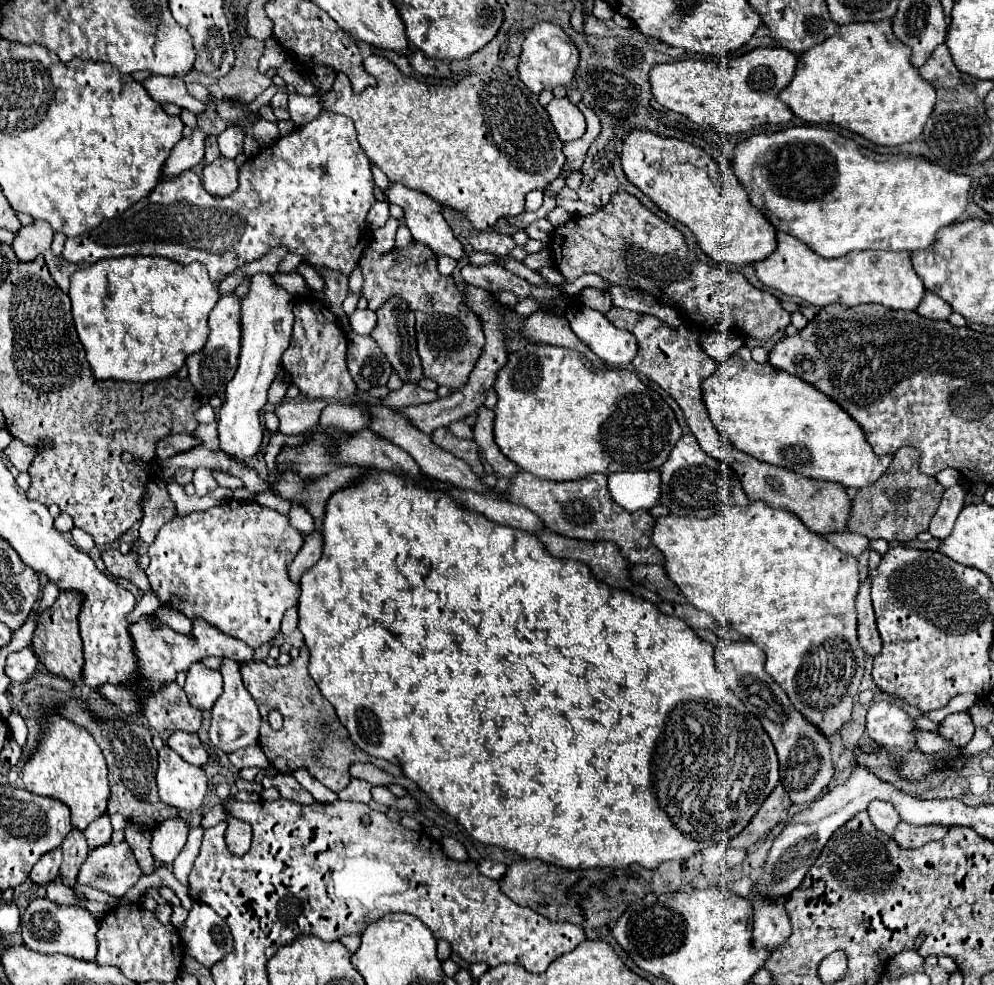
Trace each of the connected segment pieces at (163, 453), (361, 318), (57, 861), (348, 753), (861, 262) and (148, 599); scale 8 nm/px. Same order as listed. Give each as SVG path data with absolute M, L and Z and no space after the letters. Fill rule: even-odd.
M168 435L156 443L156 457L168 459L180 451L188 451L196 447L198 441L192 435Z
M356 309L352 315L350 315L350 325L354 329L354 333L358 335L370 335L374 325L376 325L376 313L372 309Z
M52 849L50 853L46 853L44 857L40 857L40 861L34 865L30 877L36 885L48 883L58 875L58 869L62 865L62 849Z
M306 645L300 647L300 657L290 661L286 667L268 667L264 661L260 663L242 663L240 673L246 689L254 697L260 715L262 715L262 729L260 729L260 747L266 753L270 765L280 773L292 773L296 769L308 769L314 779L318 779L322 785L326 785L326 777L340 775L346 771L352 763L374 763L376 767L384 769L386 773L392 773L394 777L402 775L402 769L394 763L388 763L384 759L372 759L362 749L358 749L352 739L348 737L346 727L338 721L334 707L322 697L320 689L314 685L310 673L308 673L308 661L310 653ZM272 709L278 709L282 713L284 725L280 731L274 731L268 723L268 713Z
M778 233L776 253L766 261L758 261L754 267L764 285L782 291L788 297L800 297L816 307L832 303L850 307L860 303L880 303L890 309L916 311L926 293L922 279L912 269L910 253L906 251L852 251L838 259L824 259L788 233Z
M148 591L148 593L144 593L144 597L136 603L136 609L132 611L132 617L128 617L128 621L136 623L136 621L140 619L140 615L148 615L148 613L154 615L158 607L160 607L160 599L156 597L156 593Z

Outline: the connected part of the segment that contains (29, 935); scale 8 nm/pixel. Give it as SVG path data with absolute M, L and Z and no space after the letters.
M36 897L30 899L24 915L22 915L22 939L28 949L36 949L36 953L62 953L74 959L82 961L94 961L96 959L96 929L98 921L90 917L88 911L80 907L68 907L68 905L58 905L48 899Z

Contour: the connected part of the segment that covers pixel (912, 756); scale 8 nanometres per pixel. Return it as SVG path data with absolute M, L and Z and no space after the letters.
M878 701L878 703L872 703L870 709L868 709L868 719L866 719L866 729L870 733L870 737L884 745L892 755L900 757L904 763L900 765L898 769L898 775L900 777L906 777L906 779L922 779L926 773L932 773L940 763L934 763L930 759L926 759L918 747L916 747L916 739L914 739L914 725L912 725L912 719L898 707L898 705L892 705L888 701Z

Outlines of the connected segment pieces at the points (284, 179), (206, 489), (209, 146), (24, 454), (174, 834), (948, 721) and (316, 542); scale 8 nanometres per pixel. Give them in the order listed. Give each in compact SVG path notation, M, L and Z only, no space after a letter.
M324 111L316 121L298 127L298 131L294 129L290 135L280 137L274 145L262 149L254 159L248 159L240 167L240 187L236 193L214 197L202 187L202 181L194 171L184 171L160 181L148 197L140 199L124 215L104 221L84 237L66 239L62 257L70 263L92 265L106 257L160 255L184 265L198 261L206 265L214 281L222 281L238 267L260 259L270 247L286 245L288 251L302 255L314 269L328 267L348 275L356 267L362 251L370 245L366 213L376 201L372 189L374 179L370 173L370 159L358 145L354 123L344 115Z
M200 467L200 469L194 471L194 481L192 483L196 487L196 495L200 495L200 497L210 493L210 491L214 491L218 487L218 483L214 481L210 469L206 469L206 467Z
M206 137L206 157L204 157L204 163L210 165L210 163L214 163L218 157L220 157L220 151L218 151L216 137Z
M12 439L12 443L4 449L4 453L8 455L10 463L18 469L18 471L28 471L34 457L36 457L38 445L26 445L20 439Z
M170 817L156 825L152 837L152 855L162 865L172 865L176 855L186 845L190 823L182 817Z
M966 711L962 713L954 713L954 715L948 715L940 725L938 729L934 731L938 733L940 737L952 741L956 747L964 747L970 743L970 739L974 737L974 723L970 719L970 715Z
M318 531L316 537L304 539L302 549L298 551L298 555L294 557L294 561L290 563L290 567L288 567L290 581L298 585L300 583L300 577L320 559L320 553L322 553L322 535Z

